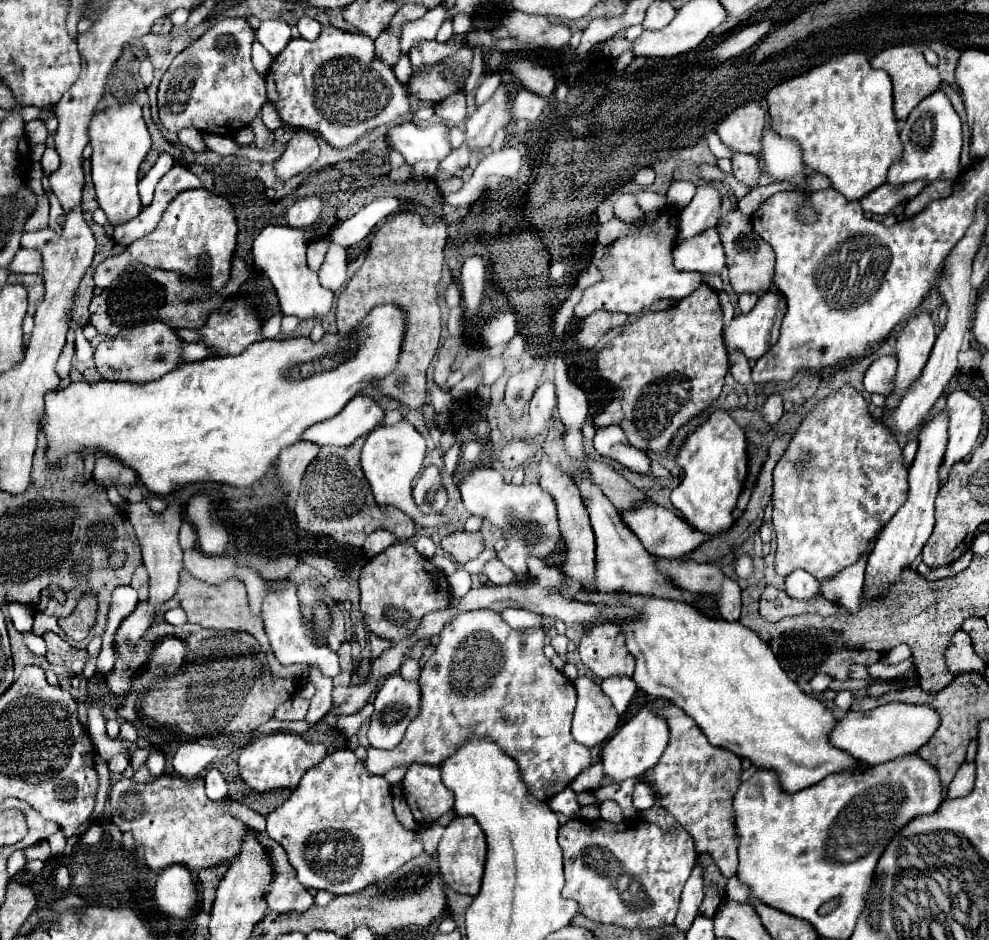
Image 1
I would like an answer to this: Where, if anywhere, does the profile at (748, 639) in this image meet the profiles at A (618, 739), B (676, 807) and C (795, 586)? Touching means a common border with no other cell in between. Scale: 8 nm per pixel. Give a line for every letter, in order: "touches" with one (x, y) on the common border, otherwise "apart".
A: touches (661, 698)
B: touches (702, 730)
C: apart

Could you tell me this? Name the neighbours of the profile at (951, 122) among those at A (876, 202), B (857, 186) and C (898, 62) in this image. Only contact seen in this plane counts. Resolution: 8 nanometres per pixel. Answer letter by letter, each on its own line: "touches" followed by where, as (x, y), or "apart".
A: touches (906, 183)
B: touches (901, 154)
C: touches (920, 101)

